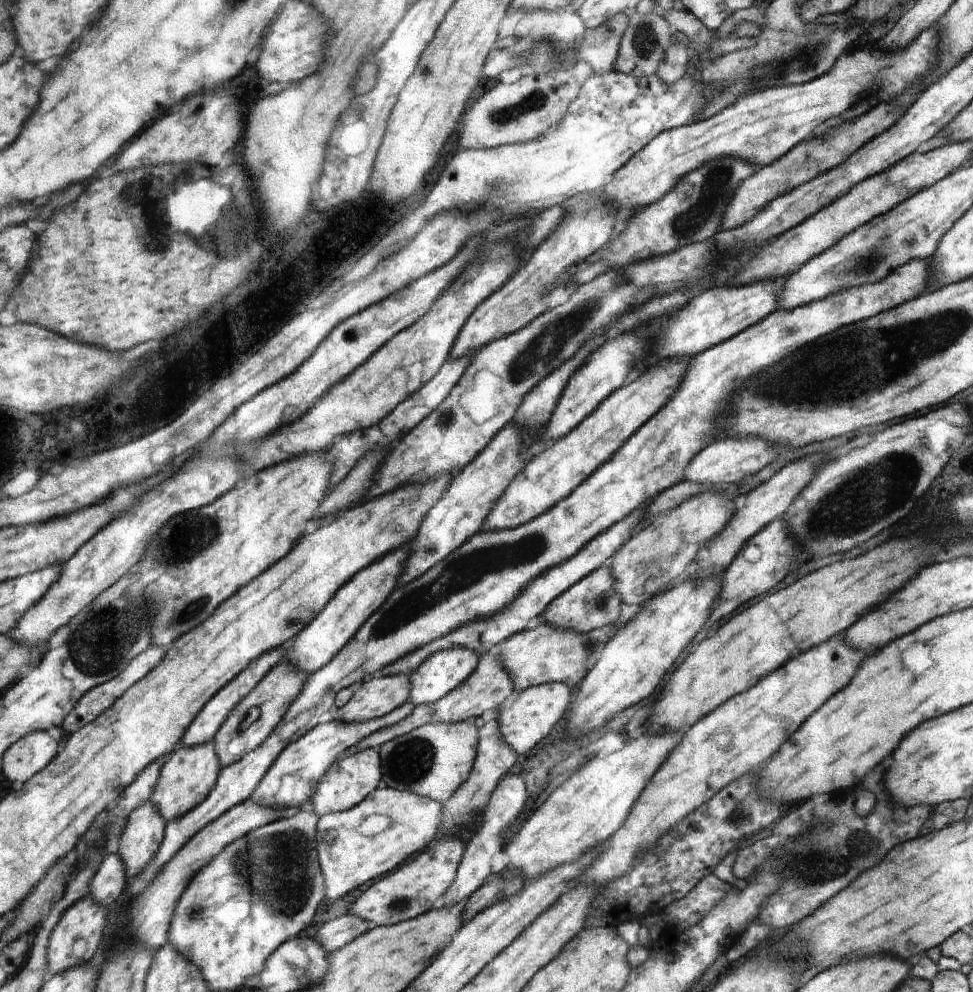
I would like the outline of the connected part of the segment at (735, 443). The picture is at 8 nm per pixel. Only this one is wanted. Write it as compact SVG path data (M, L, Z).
M728 438L716 439L708 443L688 464L686 478L684 480L696 482L696 484L708 484L724 486L730 483L738 484L742 478L762 470L775 456L783 450L778 445L770 444L762 438Z

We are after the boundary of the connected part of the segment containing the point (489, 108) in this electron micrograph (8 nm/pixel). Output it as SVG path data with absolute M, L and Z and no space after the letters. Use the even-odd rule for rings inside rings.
M578 62L572 66L572 70L550 69L550 72L540 71L540 74L534 76L528 74L510 86L496 84L492 90L488 90L489 82L465 112L463 126L466 132L462 132L460 146L468 149L487 149L538 140L542 132L546 133L552 124L566 116L571 102L579 96L580 88L589 80L590 74L590 63Z

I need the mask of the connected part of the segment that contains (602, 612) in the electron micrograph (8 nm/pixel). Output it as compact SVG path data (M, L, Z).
M604 565L572 585L562 596L556 597L544 611L545 623L561 629L572 629L577 633L587 633L594 628L613 626L617 623L622 604L623 599L615 586L615 577L609 566Z

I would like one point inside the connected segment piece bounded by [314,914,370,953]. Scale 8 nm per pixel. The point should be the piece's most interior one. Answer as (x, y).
(334, 934)

